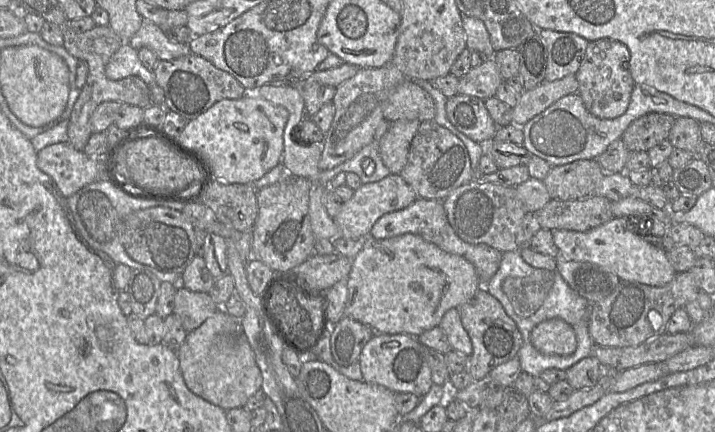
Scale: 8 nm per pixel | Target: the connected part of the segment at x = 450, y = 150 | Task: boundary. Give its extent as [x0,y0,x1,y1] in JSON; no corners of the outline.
[399,120,476,200]

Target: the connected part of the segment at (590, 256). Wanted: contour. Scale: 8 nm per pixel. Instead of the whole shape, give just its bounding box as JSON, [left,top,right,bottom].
[551,217,674,286]

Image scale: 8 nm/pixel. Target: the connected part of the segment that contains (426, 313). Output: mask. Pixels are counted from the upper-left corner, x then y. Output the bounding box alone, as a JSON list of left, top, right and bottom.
[344,233,482,338]

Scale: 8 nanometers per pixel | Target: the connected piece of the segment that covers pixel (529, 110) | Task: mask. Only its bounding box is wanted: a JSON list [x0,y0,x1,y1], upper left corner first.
[512,74,578,127]

